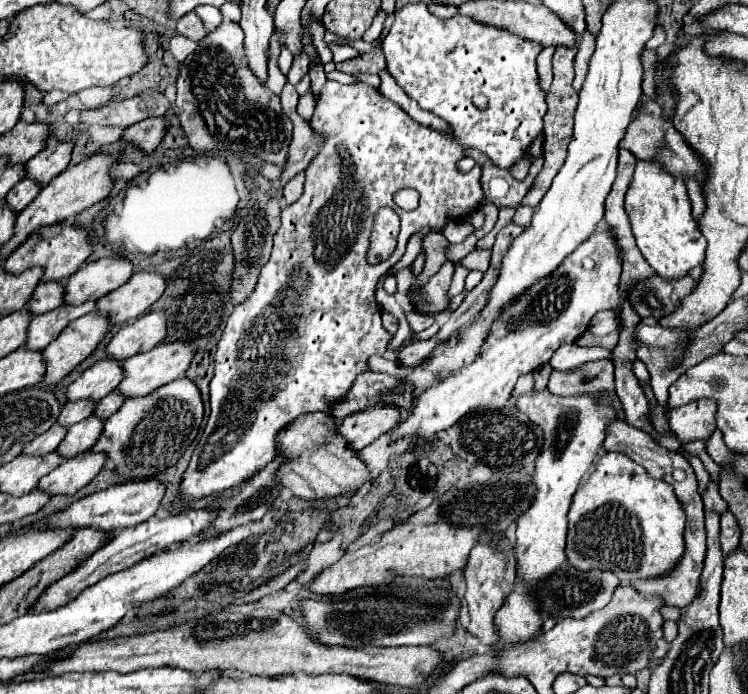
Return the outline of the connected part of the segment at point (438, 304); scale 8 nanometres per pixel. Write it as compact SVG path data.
M444 262L442 268L434 276L430 276L424 286L420 286L418 290L408 290L408 300L410 300L410 306L414 308L414 312L434 316L434 314L448 310L448 306L452 302L448 296L452 272L454 272L454 266Z

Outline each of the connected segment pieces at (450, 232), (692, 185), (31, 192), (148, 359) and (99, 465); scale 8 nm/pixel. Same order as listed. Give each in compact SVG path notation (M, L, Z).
M452 220L442 230L442 234L446 236L446 240L452 242L452 244L454 242L464 242L464 238L468 234L472 234L472 232L474 232L474 226L470 226L470 222L466 222L466 220Z
M688 178L685 184L692 206L692 215L694 216L694 219L698 222L700 216L703 214L706 208L705 200L702 196L702 192L698 185L698 182L695 179Z
M24 178L8 192L8 198L6 198L8 206L12 206L12 210L16 210L16 212L22 212L38 196L40 190L42 190L42 186L36 180Z
M170 342L170 344L158 344L156 348L148 350L148 352L142 352L142 354L136 354L128 360L122 362L124 366L124 382L120 382L118 390L122 394L126 394L126 398L136 398L136 396L144 396L144 394L150 394L152 390L176 380L176 378L182 378L192 362L196 354L196 346L194 344L186 344L186 342Z
M82 452L80 456L64 460L56 470L52 470L48 476L44 476L38 484L40 490L46 490L48 494L76 494L80 488L90 484L98 472L104 468L106 456L94 454L94 452Z

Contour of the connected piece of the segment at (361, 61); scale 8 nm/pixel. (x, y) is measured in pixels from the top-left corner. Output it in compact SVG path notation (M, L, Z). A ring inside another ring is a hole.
M382 50L368 52L368 54L362 54L362 58L346 60L346 62L336 64L336 70L346 72L346 74L358 74L358 72L366 72L366 74L380 74L384 68L386 68L386 60L384 60Z

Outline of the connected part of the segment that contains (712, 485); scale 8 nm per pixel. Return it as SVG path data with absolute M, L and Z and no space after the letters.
M714 480L708 482L704 494L702 494L702 500L704 500L704 506L706 510L716 510L716 512L724 512L726 510L726 502L722 500L722 496L718 494L718 484Z

